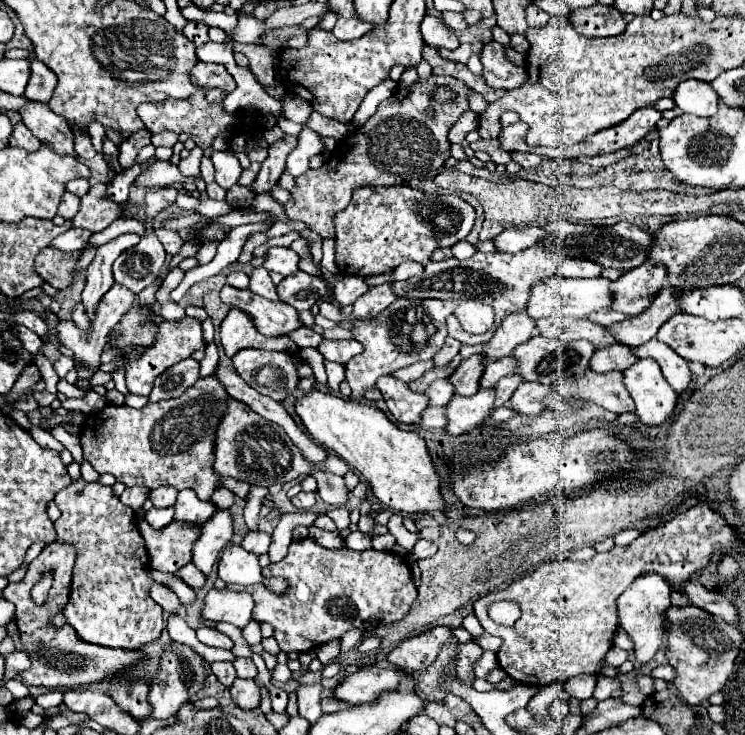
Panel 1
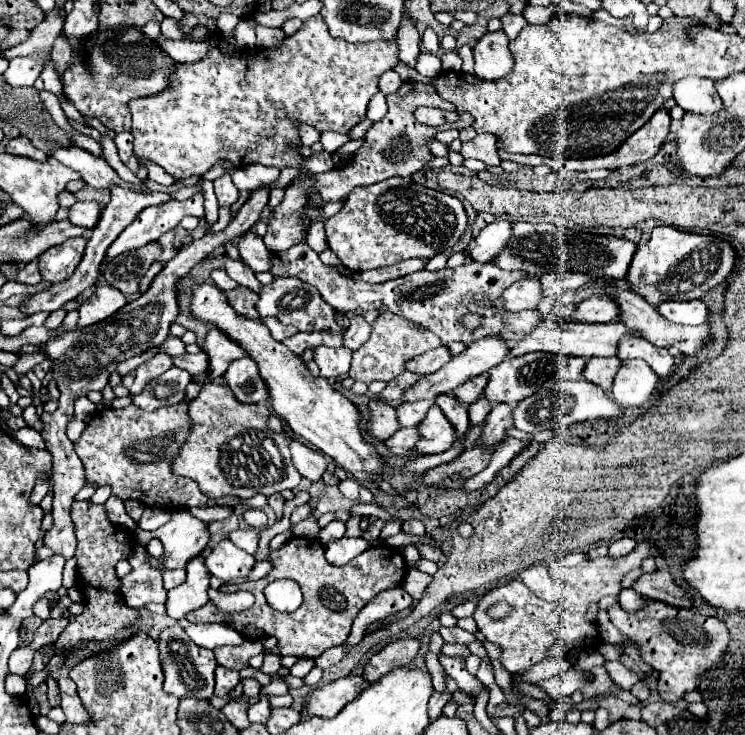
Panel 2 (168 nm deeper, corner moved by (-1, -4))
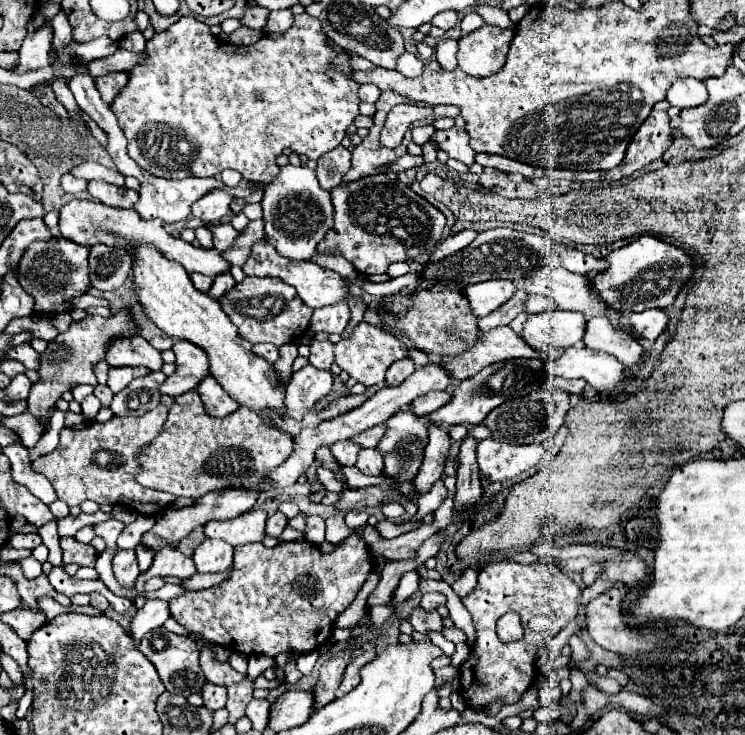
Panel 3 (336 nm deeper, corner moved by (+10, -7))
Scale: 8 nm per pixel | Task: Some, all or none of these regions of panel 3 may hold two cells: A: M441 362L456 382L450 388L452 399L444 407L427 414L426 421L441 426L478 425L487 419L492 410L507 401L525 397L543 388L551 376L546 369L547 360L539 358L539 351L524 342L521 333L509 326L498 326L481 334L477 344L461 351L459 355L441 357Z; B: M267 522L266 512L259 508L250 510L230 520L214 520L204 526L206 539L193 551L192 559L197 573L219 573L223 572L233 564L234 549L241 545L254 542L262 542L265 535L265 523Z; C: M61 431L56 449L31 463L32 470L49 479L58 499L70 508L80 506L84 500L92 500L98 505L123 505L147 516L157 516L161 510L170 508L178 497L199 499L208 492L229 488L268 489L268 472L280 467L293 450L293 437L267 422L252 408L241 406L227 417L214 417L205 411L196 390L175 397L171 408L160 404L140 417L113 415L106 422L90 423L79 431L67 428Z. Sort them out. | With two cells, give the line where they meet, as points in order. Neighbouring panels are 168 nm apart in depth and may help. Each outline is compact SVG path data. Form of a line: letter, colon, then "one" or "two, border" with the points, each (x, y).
A: two, border (538, 358), (516, 357), (496, 361), (484, 366), (472, 376), (456, 383)
B: two, border (207, 538), (220, 538), (235, 547)
C: two, border (169, 408), (163, 428), (136, 454), (140, 470), (135, 480), (149, 488), (178, 496)

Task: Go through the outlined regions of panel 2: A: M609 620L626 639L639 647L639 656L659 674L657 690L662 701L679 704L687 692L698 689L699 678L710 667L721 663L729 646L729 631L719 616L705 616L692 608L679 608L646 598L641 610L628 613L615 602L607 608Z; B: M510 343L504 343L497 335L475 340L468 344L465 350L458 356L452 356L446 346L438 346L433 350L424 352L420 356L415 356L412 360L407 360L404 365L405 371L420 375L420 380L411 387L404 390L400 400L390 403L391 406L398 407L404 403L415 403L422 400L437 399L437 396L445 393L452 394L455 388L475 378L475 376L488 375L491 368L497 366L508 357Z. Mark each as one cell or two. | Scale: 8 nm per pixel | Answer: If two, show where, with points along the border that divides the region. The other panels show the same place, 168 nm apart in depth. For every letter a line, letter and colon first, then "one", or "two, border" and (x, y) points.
A: one
B: two, border (452, 356), (435, 371), (420, 377)

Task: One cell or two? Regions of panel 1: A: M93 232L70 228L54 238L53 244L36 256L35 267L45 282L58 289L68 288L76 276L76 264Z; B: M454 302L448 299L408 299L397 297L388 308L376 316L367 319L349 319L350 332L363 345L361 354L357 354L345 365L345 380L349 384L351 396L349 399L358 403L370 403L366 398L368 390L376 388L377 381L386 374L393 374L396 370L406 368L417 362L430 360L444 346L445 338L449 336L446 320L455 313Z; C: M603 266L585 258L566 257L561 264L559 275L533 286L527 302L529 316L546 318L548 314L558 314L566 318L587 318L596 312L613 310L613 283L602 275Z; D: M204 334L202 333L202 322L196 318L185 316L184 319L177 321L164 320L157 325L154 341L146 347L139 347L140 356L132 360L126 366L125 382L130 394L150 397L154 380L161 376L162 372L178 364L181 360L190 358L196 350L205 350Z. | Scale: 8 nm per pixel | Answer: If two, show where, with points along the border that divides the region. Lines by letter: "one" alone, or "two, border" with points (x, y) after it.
A: two, border (51, 246), (53, 245), (64, 251), (81, 250)
B: one
C: two, border (559, 275), (564, 277), (593, 277), (601, 275)
D: one

